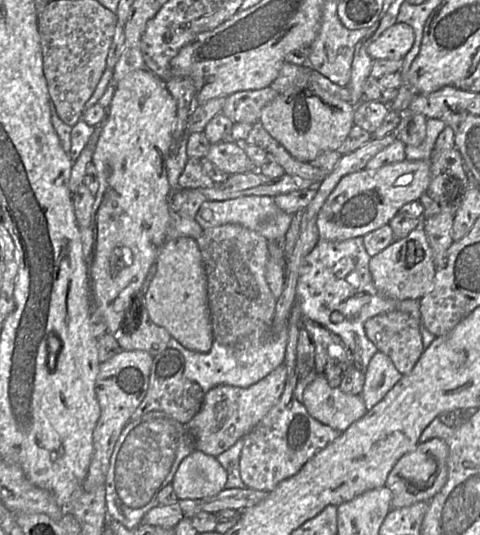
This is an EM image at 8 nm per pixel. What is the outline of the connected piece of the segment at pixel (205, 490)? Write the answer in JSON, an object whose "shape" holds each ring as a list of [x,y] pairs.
{"shape":[[[194,450],[181,461],[171,484],[179,500],[203,499],[224,490],[227,477],[215,457]]]}

